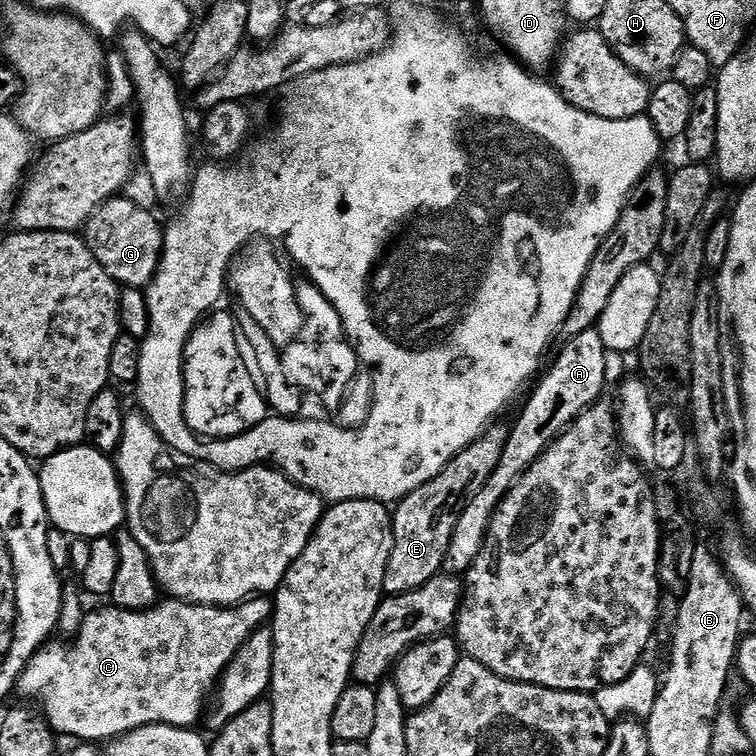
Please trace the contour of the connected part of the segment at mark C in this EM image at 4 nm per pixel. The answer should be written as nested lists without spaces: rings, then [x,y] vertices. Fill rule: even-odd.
[[[164,598],[155,606],[143,610],[107,607],[100,608],[97,612],[92,612],[88,617],[83,617],[80,620],[80,630],[72,640],[74,641],[72,649],[63,648],[60,644],[52,644],[53,642],[45,643],[44,647],[32,655],[28,665],[22,670],[20,679],[16,681],[15,691],[21,692],[28,699],[25,701],[35,702],[39,705],[48,723],[51,724],[52,731],[61,737],[77,736],[75,739],[80,742],[106,742],[147,724],[172,724],[175,728],[192,728],[195,725],[195,720],[200,716],[200,703],[203,702],[204,695],[211,688],[213,691],[217,687],[220,677],[224,675],[226,666],[234,658],[234,654],[238,654],[238,650],[244,645],[244,639],[271,617],[274,604],[268,598],[249,598],[235,606],[190,604],[186,600]]]

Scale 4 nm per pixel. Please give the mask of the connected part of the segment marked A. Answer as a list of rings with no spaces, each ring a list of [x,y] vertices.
[[[587,328],[586,331],[571,337],[567,343],[557,354],[552,369],[539,377],[540,385],[533,390],[528,405],[521,410],[516,425],[511,425],[508,441],[502,450],[501,465],[533,464],[572,421],[577,420],[589,406],[603,397],[600,395],[604,392],[604,379],[608,376],[610,353],[605,348],[599,331],[596,328]]]

